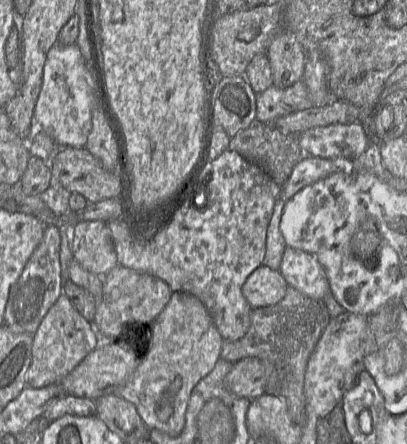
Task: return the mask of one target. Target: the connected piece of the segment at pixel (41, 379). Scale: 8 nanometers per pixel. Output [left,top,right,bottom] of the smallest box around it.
[26,293,97,388]

